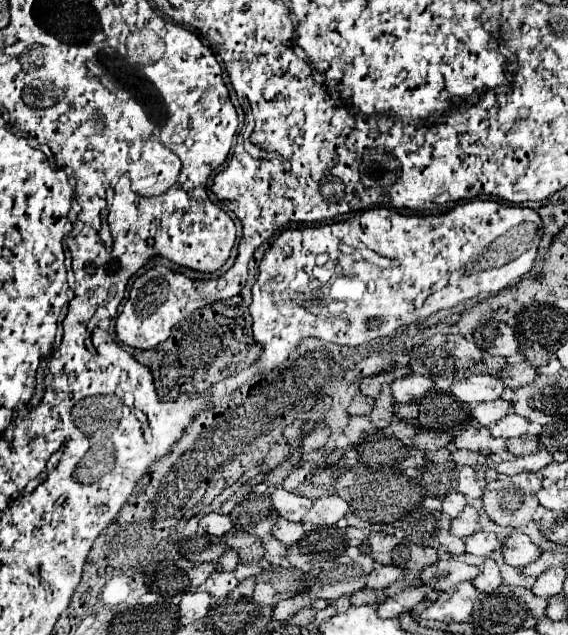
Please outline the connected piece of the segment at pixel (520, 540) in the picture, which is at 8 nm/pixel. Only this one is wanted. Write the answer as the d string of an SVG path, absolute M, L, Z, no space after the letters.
M512 533L506 537L506 545L504 545L502 553L504 553L504 559L508 565L524 567L524 565L532 563L534 557L538 557L542 553L542 549L538 545L534 545L528 535Z

